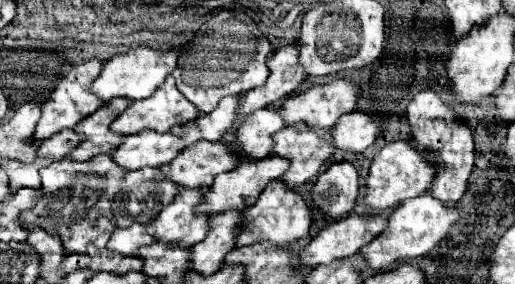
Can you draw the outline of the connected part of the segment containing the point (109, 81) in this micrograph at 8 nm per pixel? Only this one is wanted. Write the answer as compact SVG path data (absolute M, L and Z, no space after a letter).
M138 46L128 52L116 54L106 62L100 76L94 80L92 92L98 94L104 100L104 104L108 104L110 98L116 98L116 96L124 96L128 100L148 98L166 80L166 76L172 74L180 52L182 52L180 46L174 46L170 50L156 50L156 48L148 48L148 46Z

